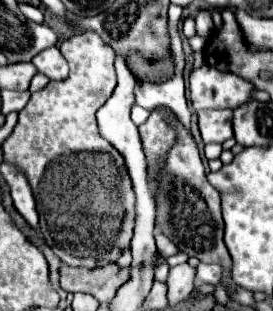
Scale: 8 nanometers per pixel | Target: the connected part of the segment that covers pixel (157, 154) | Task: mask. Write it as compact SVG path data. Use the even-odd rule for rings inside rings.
M152 110L150 118L140 126L140 138L142 138L142 144L144 144L146 160L152 166L160 164L160 160L166 156L166 148L170 148L176 140L174 130L162 118L164 118L162 112Z

